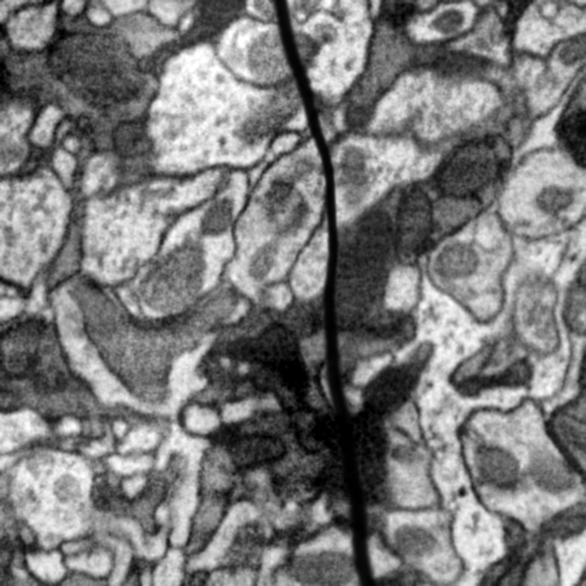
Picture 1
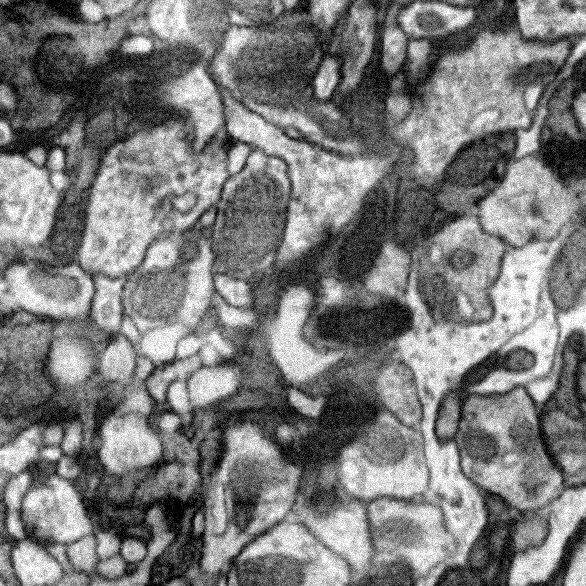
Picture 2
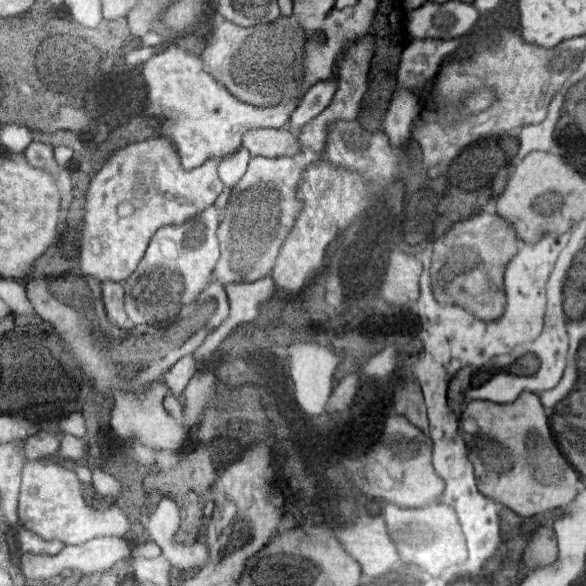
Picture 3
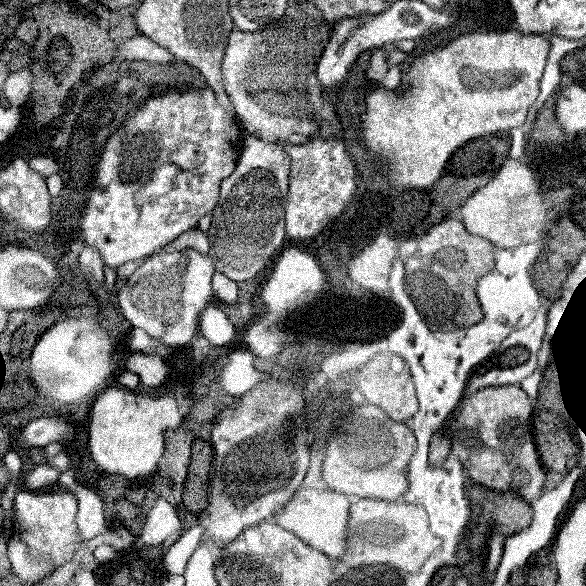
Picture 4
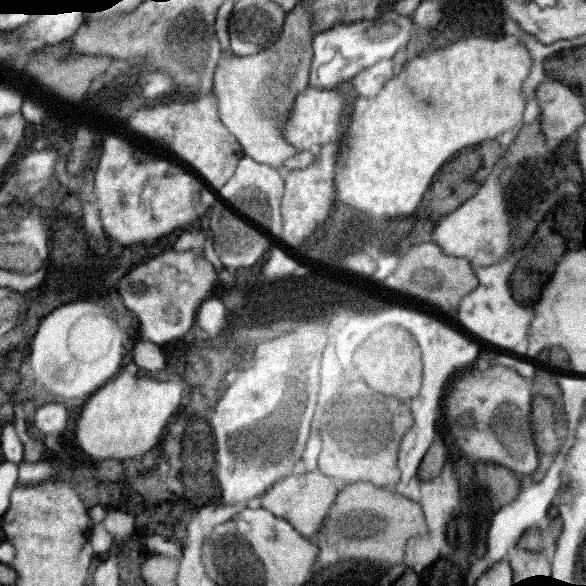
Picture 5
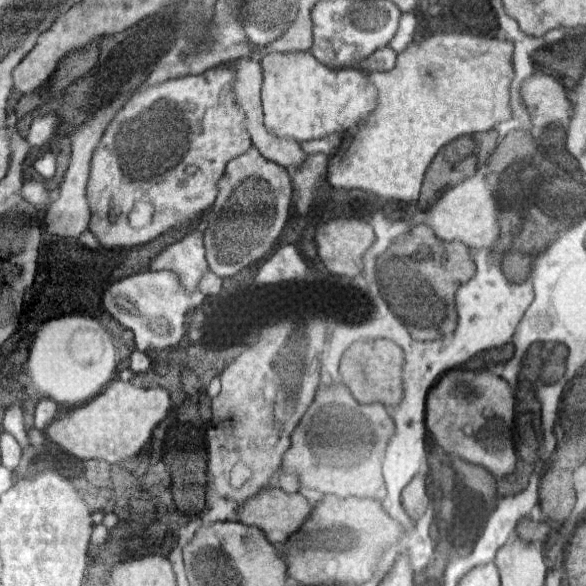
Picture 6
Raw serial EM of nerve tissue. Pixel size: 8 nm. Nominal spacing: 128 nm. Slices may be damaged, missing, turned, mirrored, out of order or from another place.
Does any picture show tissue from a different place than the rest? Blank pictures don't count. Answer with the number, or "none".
none

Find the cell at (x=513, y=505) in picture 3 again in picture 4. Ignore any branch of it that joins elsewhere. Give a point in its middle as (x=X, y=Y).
(x=494, y=438)

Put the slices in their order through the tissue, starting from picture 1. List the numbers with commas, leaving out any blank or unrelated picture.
1, 3, 2, 4, 5, 6

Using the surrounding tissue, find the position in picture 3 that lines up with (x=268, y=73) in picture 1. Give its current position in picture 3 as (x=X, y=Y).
(x=250, y=77)

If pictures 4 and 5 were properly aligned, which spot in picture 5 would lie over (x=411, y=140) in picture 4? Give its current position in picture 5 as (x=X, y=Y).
(x=403, y=158)

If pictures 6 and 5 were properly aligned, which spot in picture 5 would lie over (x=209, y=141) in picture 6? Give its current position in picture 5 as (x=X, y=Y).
(x=201, y=158)

